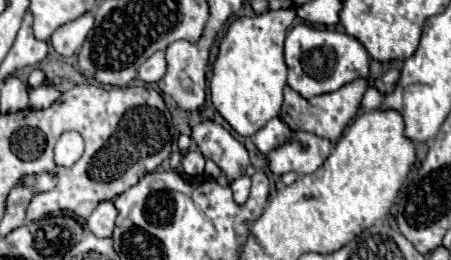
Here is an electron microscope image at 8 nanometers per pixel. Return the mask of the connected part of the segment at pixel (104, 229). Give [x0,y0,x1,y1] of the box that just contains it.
[86,201,118,237]

